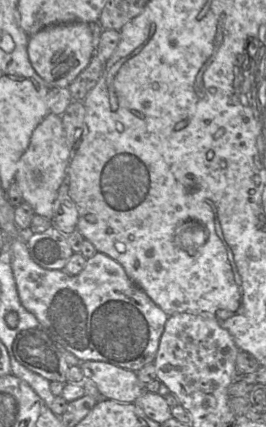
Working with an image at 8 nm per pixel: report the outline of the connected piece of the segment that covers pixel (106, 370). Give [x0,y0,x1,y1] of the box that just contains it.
[80,361,145,403]

